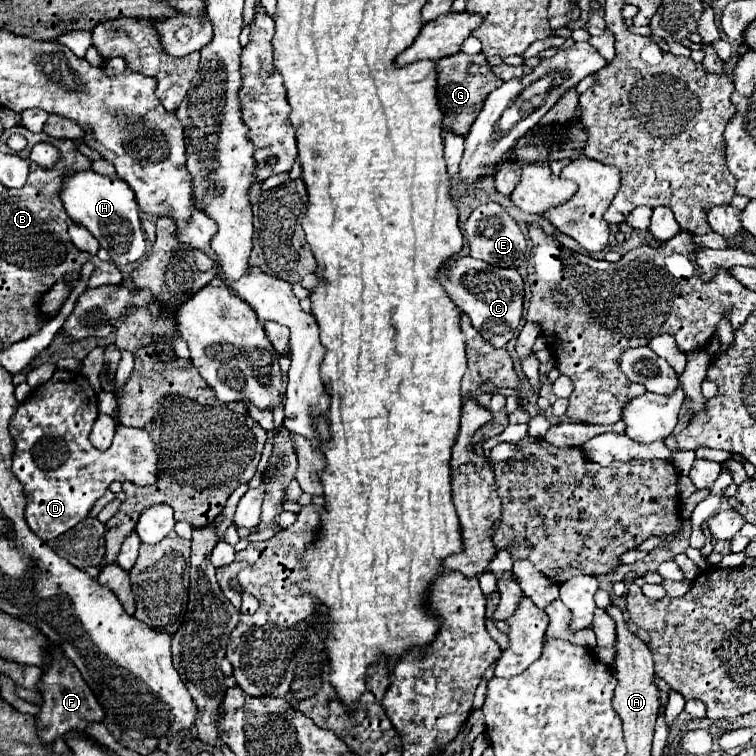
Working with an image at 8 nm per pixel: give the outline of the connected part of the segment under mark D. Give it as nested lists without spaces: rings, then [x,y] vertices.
[[[56,370],[54,376],[44,382],[38,390],[34,390],[16,410],[16,414],[10,420],[10,434],[16,442],[14,456],[12,456],[12,474],[20,480],[26,494],[26,522],[30,530],[40,536],[42,540],[52,540],[70,528],[74,528],[78,522],[86,520],[94,502],[108,490],[110,482],[134,482],[140,486],[152,484],[156,480],[158,472],[158,454],[154,452],[152,438],[148,438],[148,432],[138,428],[128,428],[118,424],[112,446],[102,452],[94,448],[88,440],[90,428],[94,420],[98,418],[98,400],[94,390],[90,388],[88,380],[80,372],[68,372],[68,370]]]

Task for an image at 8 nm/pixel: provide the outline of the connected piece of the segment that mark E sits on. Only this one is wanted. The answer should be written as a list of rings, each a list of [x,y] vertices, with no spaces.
[[[496,202],[480,204],[466,222],[466,242],[472,258],[480,258],[486,264],[500,268],[518,268],[526,256],[526,238],[520,226],[506,214],[506,210]]]

